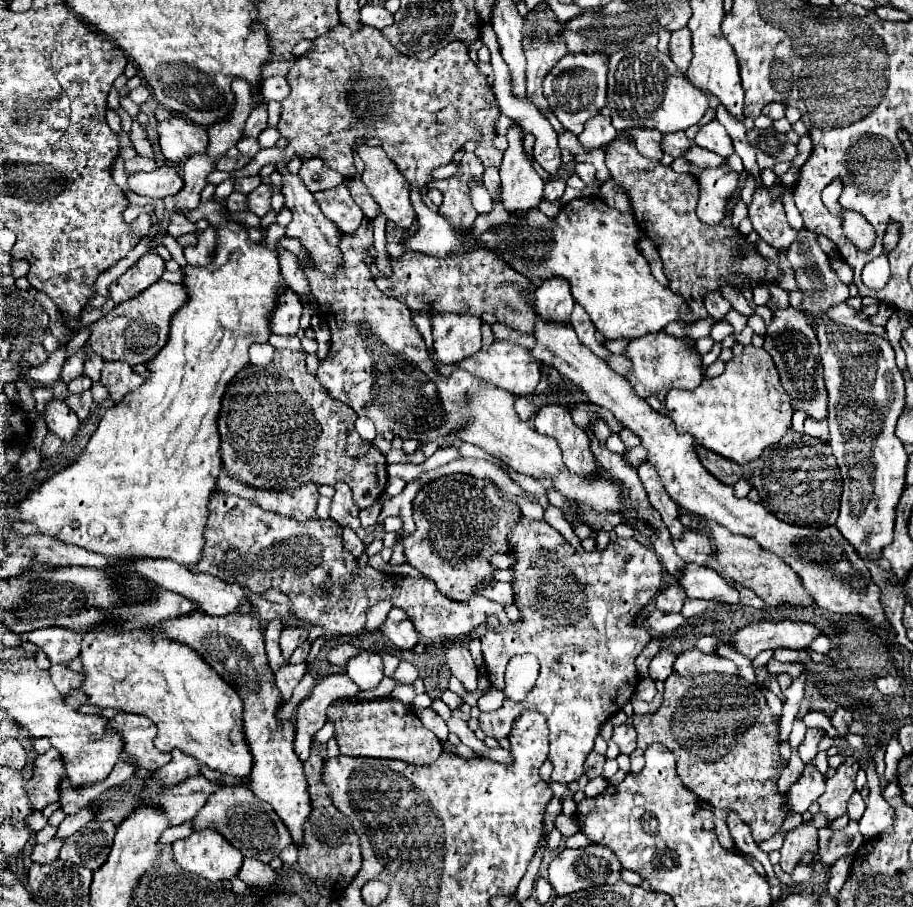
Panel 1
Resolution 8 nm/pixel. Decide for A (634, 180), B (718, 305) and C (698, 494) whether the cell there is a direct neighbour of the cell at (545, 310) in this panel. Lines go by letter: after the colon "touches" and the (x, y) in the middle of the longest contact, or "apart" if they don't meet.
A: apart
B: apart
C: touches (550, 321)

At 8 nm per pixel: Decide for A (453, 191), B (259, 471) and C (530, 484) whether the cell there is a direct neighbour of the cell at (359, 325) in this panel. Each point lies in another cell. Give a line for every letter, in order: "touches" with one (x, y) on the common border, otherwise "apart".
A: apart
B: touches (335, 398)
C: touches (519, 472)

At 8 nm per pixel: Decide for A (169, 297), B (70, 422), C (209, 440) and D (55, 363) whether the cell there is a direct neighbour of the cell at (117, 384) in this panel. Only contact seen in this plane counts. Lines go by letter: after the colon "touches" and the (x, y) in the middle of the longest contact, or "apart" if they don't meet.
A: touches (120, 361)
B: apart
C: touches (130, 391)
D: apart

